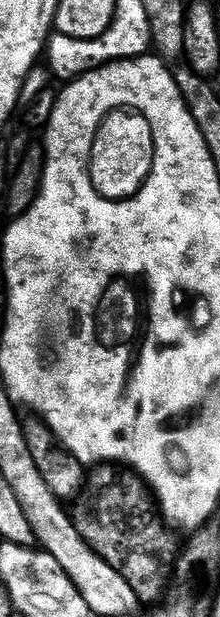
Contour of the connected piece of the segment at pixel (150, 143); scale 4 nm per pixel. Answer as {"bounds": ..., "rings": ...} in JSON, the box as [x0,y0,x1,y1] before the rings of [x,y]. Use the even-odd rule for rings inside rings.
{"bounds":[90,106,158,202],"rings":[[[110,106],[110,110],[105,110],[98,130],[94,130],[94,138],[90,138],[90,190],[98,190],[98,198],[106,198],[106,202],[134,202],[154,178],[158,137],[154,135],[152,119],[142,114],[142,110],[134,110],[134,114],[122,110],[122,118],[130,118],[130,122],[122,122],[118,110],[122,110],[122,106]],[[138,118],[142,118],[142,134],[130,130],[130,126],[138,126]],[[102,126],[106,126],[106,130],[102,130]],[[110,190],[118,190],[118,198],[110,198]]]}

